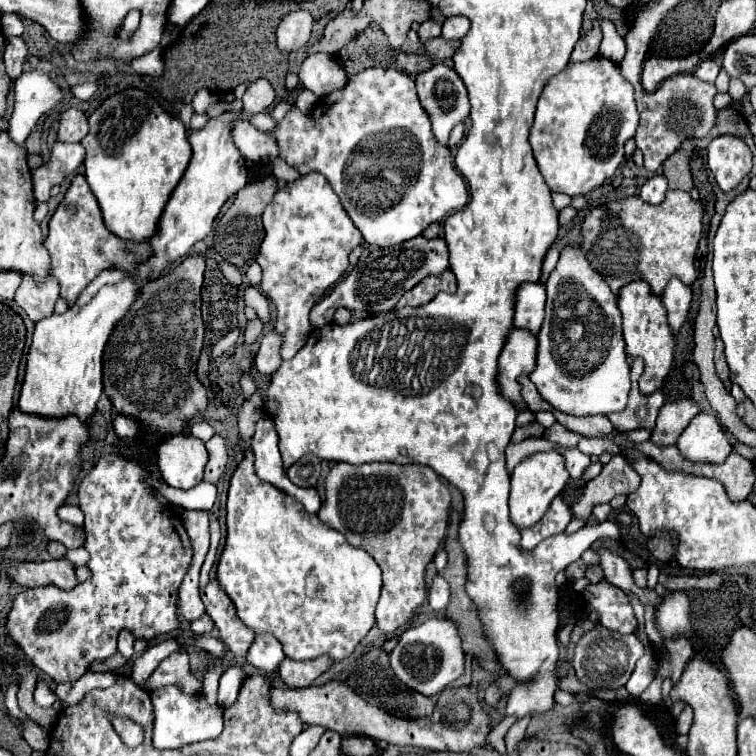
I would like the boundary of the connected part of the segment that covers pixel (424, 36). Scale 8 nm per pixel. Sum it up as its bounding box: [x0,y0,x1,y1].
[417,18,441,42]

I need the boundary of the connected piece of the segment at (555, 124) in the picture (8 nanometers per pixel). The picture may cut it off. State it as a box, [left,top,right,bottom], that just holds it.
[529,56,639,196]

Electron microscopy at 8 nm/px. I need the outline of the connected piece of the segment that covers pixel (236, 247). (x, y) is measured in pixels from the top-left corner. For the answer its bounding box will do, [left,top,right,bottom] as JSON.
[213,178,277,266]

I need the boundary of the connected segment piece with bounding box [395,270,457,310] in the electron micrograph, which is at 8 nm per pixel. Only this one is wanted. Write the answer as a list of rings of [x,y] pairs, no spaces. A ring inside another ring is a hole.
[[[447,270],[443,274],[443,278],[425,278],[423,282],[419,282],[413,290],[405,292],[401,296],[401,300],[397,302],[395,310],[401,310],[405,306],[425,306],[427,302],[431,302],[439,292],[449,292],[453,294],[457,290],[457,280],[455,280],[455,274],[451,270]]]

